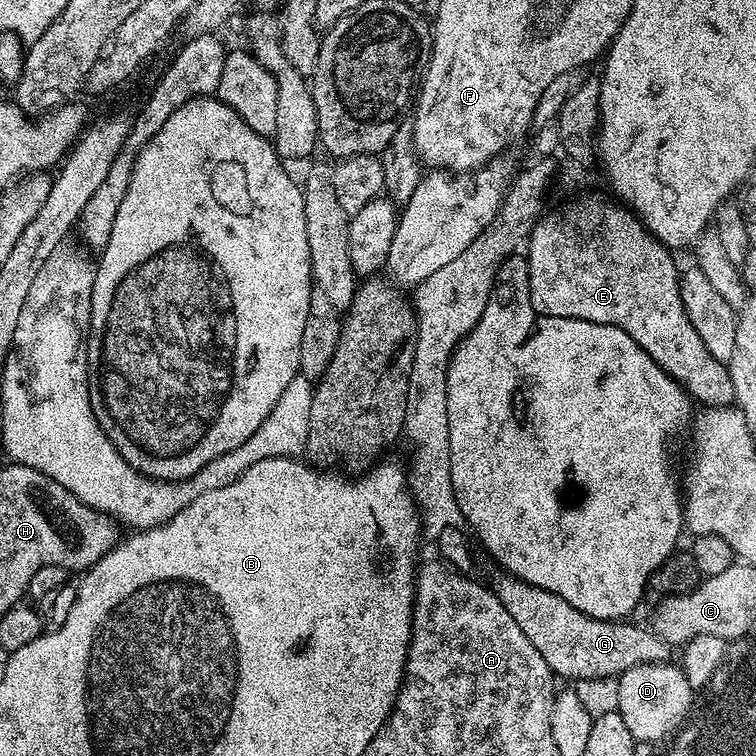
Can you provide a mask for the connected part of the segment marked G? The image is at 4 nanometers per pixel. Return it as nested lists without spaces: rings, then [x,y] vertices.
[[[511,574],[499,575],[490,581],[492,593],[498,598],[498,602],[502,602],[502,606],[506,606],[506,610],[510,610],[510,618],[514,618],[514,622],[518,622],[518,627],[522,629],[522,634],[530,638],[534,650],[542,654],[542,659],[545,660],[546,666],[550,666],[553,677],[565,676],[570,682],[582,679],[619,678],[623,672],[639,664],[663,664],[669,659],[670,646],[657,632],[653,632],[651,627],[639,628],[638,625],[628,624],[632,622],[624,620],[590,618],[582,614],[582,610],[570,606],[566,598],[550,590],[527,584],[525,580],[520,580]]]

